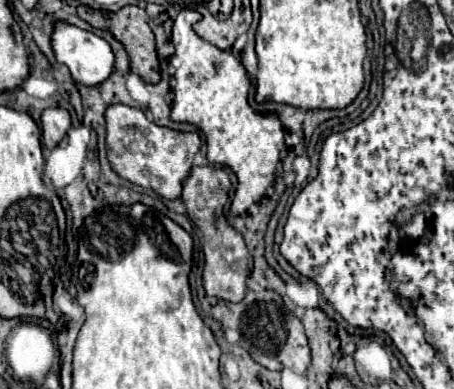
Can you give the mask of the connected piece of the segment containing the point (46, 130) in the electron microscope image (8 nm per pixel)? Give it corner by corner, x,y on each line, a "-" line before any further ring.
62,107
46,109
41,115
41,128
43,145
54,149
70,129
70,113

